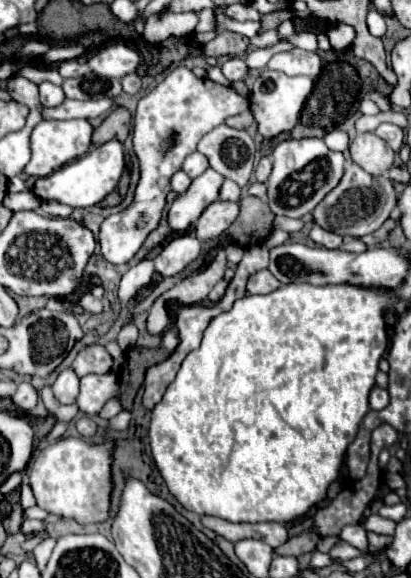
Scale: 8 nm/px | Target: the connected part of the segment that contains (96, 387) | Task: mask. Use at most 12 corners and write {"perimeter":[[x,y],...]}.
{"perimeter":[[117,374],[81,378],[77,406],[97,416],[103,404],[119,398]]}

